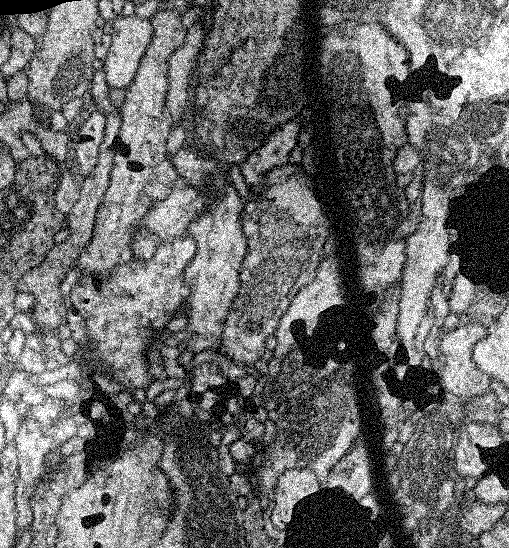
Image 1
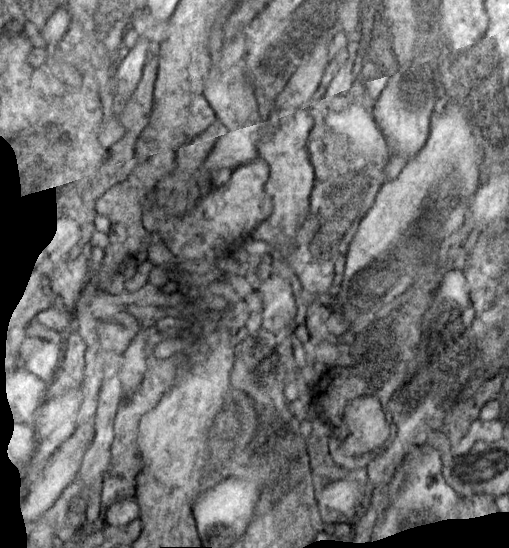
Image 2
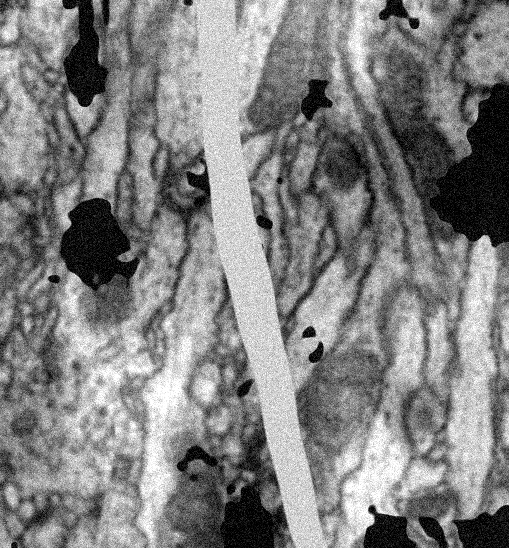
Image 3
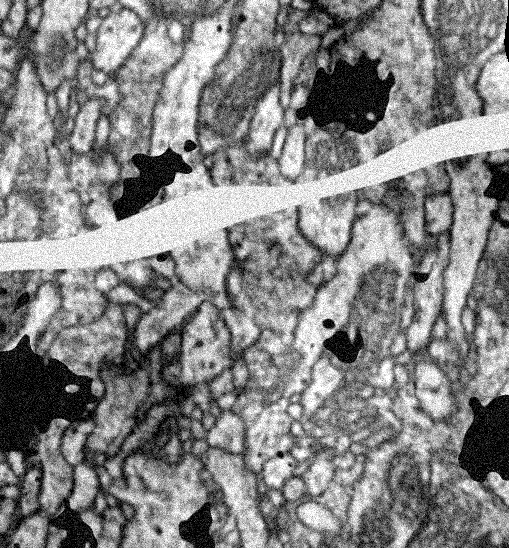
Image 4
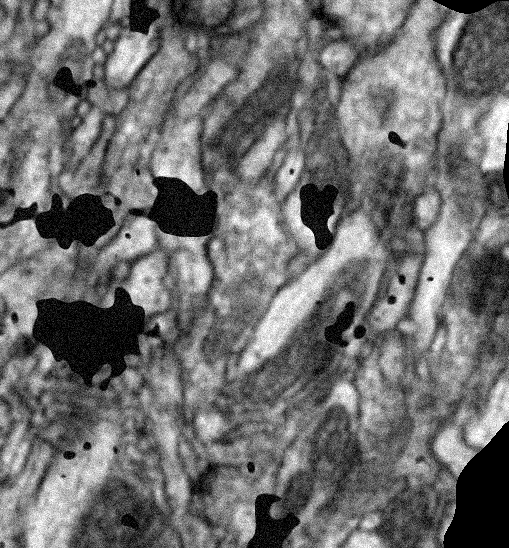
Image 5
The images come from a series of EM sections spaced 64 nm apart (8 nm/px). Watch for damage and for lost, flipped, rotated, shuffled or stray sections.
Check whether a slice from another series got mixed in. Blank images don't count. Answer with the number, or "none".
none

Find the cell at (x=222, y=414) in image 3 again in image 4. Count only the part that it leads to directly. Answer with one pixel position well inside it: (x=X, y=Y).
(x=294, y=489)

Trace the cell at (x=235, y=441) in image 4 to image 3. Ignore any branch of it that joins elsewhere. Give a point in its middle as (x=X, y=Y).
(x=206, y=390)

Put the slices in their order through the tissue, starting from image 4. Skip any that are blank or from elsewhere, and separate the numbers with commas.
4, 5, 2, 1, 3

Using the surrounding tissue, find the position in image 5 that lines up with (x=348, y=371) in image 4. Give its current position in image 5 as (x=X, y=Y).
(x=315, y=349)

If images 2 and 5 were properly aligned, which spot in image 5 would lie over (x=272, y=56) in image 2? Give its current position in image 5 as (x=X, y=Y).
(x=223, y=139)

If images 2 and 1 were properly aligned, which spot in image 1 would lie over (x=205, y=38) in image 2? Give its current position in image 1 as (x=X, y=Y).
(x=167, y=99)

